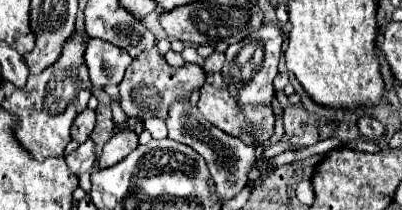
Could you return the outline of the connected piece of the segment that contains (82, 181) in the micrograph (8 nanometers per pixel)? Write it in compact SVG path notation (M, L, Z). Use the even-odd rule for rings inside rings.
M89 138L83 144L79 144L79 148L75 152L67 154L65 160L67 160L69 170L79 178L79 186L85 192L89 192L89 188L91 188L89 176L91 176L93 166L95 166L95 144L93 144L93 140Z

